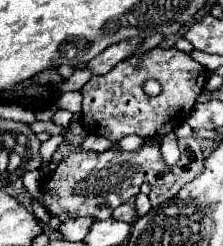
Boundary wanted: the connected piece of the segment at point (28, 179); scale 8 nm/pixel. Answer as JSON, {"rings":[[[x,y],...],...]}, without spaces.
{"rings":[[[38,170],[29,171],[23,174],[21,180],[29,193],[31,193],[31,196],[36,200],[41,201],[41,198],[38,194],[41,183],[41,172]]]}

